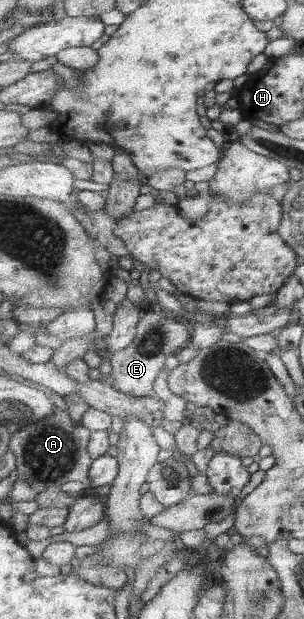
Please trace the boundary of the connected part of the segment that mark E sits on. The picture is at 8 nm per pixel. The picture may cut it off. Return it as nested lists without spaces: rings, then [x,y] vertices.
[[[147,307],[138,324],[135,340],[124,349],[109,353],[112,366],[112,387],[133,397],[154,394],[155,382],[165,366],[167,356],[179,353],[182,348],[191,344],[192,333],[188,321],[178,319],[161,309]]]

